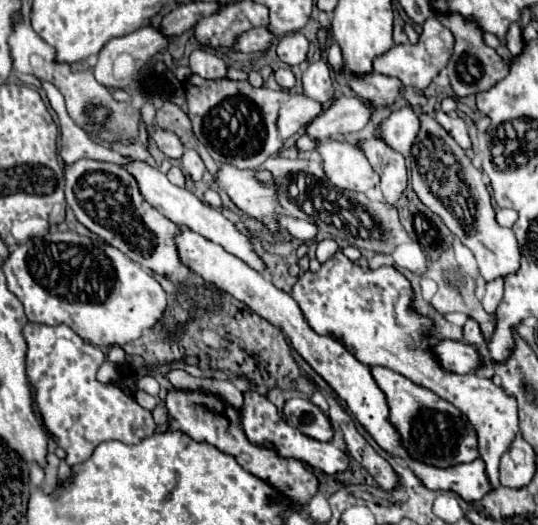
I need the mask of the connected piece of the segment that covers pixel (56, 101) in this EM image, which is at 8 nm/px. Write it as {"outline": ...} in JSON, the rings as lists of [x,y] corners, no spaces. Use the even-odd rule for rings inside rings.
{"outline":[[[40,81],[42,83],[42,89],[46,91],[46,97],[50,101],[50,107],[56,111],[58,115],[58,121],[60,121],[60,131],[62,131],[62,149],[60,149],[60,155],[64,159],[64,163],[74,163],[78,159],[96,159],[96,161],[110,161],[110,163],[118,163],[118,165],[124,165],[128,159],[122,157],[120,153],[100,145],[100,143],[94,143],[82,127],[78,127],[66,113],[66,107],[64,107],[64,99],[60,95],[60,91],[48,83],[48,81]]]}

